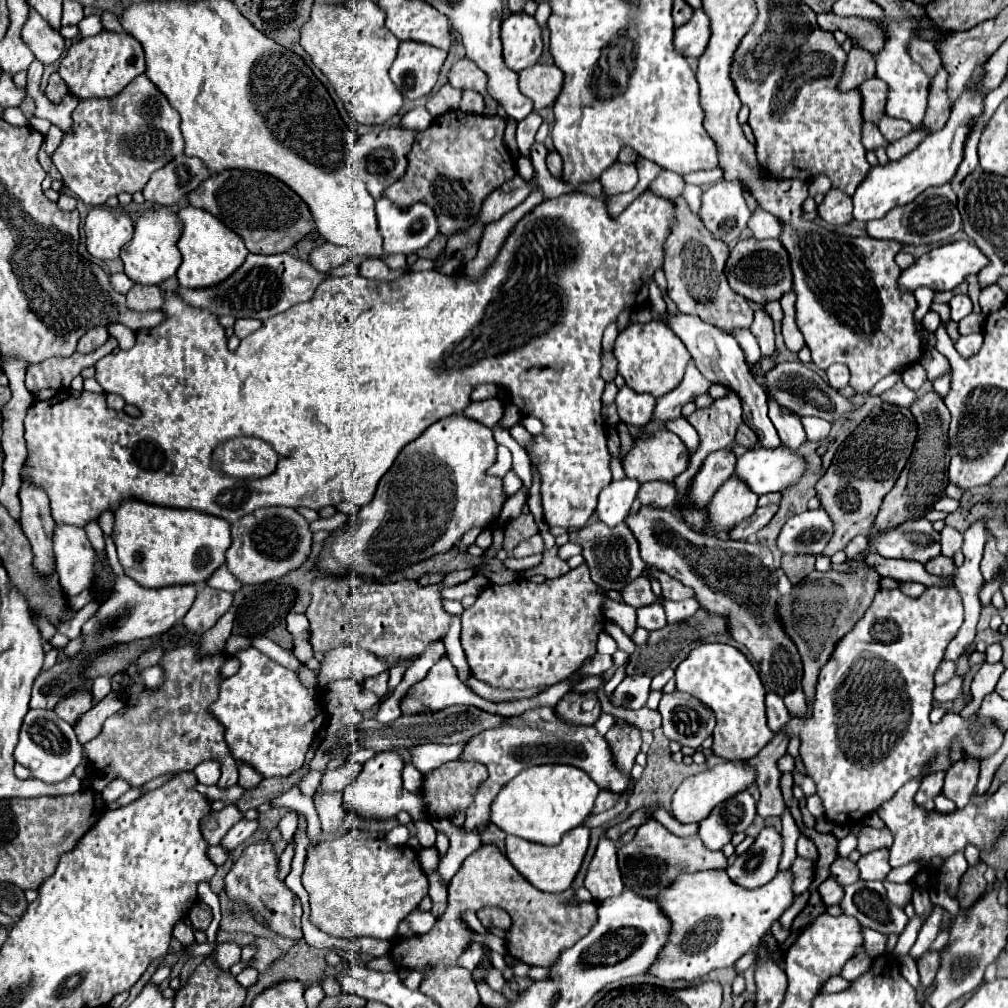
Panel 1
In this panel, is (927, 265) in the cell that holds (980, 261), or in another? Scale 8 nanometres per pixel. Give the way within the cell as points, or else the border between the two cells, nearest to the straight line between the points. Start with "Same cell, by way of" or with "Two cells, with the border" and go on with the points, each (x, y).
Same cell, by way of (954, 269)

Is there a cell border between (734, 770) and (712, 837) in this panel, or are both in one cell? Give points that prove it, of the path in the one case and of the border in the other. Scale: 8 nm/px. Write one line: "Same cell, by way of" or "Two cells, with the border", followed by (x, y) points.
Two cells, with the border (699, 824), (711, 814), (711, 811), (719, 803), (730, 799), (740, 790), (748, 789)

